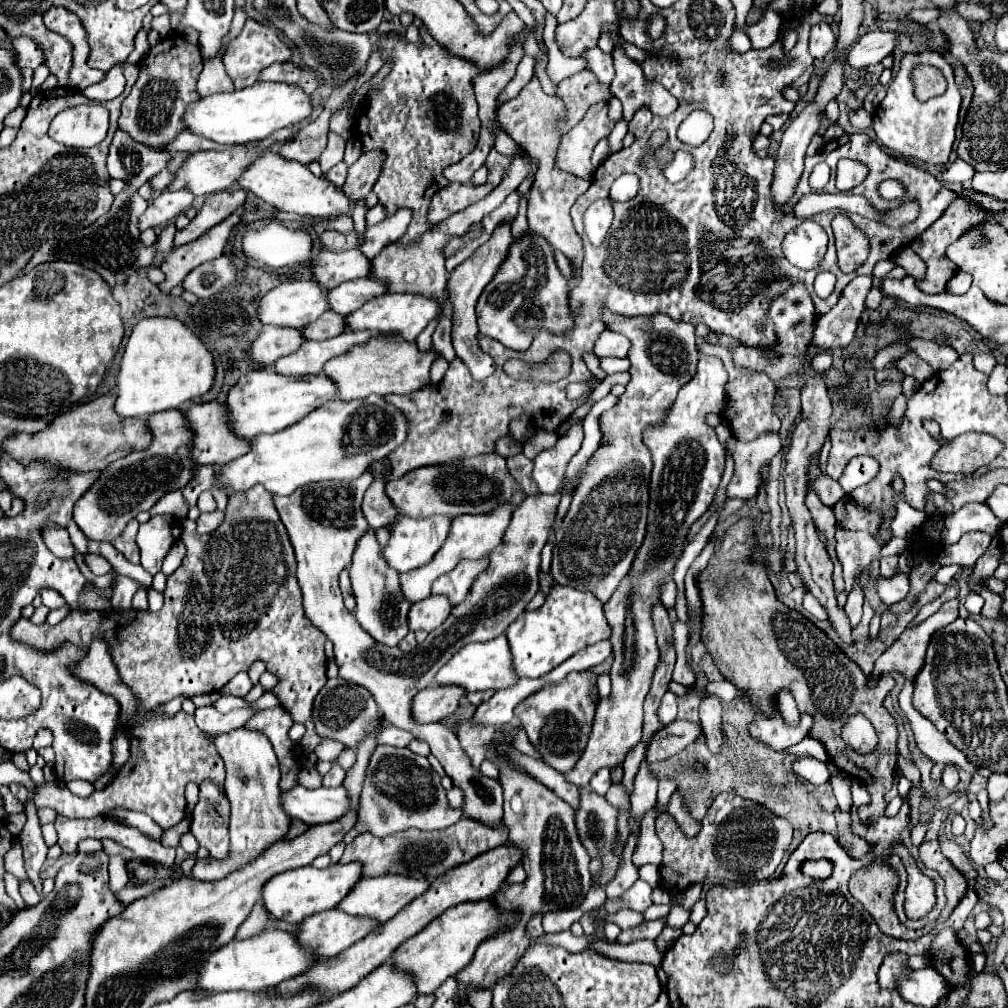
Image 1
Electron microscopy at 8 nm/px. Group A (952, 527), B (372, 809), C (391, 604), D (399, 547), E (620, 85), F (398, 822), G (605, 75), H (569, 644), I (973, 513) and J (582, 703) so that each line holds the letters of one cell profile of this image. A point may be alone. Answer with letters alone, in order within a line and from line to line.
A I
B F
C
D
E
G
H
J

